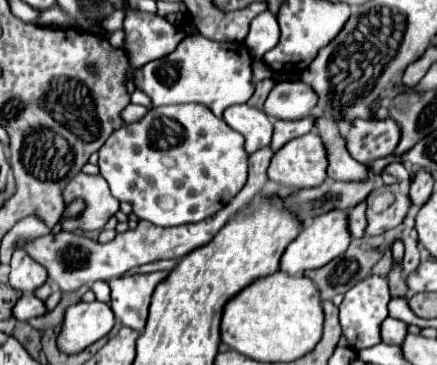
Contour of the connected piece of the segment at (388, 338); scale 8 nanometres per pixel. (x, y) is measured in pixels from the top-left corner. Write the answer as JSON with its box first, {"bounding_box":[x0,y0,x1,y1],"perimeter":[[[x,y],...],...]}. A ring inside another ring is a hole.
{"bounding_box":[383,318,407,344],"perimeter":[[[387,318],[383,322],[383,342],[387,344],[403,344],[407,336],[407,324],[397,320],[397,318]]]}

